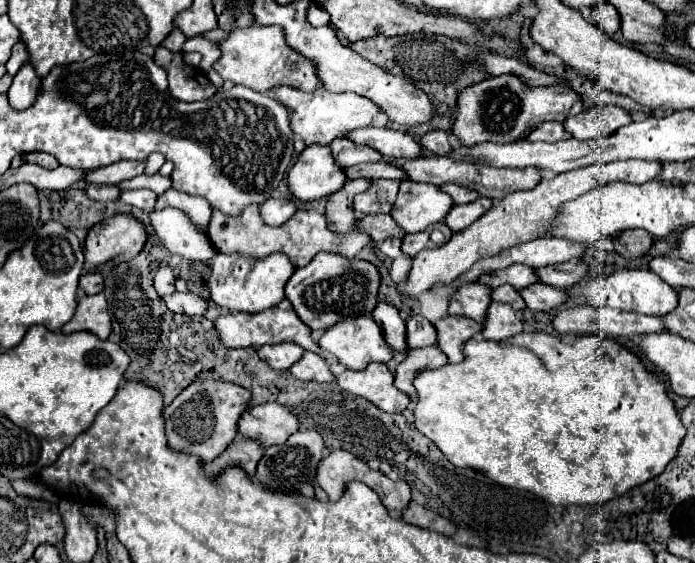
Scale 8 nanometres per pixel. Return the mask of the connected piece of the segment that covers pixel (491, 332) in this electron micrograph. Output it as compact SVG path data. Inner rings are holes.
M492 302L486 312L482 336L486 340L506 340L518 332L522 332L522 318L512 310L512 306Z

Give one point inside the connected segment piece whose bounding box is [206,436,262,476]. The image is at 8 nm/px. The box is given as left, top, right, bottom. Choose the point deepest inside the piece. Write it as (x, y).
(245, 452)

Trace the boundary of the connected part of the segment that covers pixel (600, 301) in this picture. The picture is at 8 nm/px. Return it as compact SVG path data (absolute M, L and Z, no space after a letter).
M620 268L612 272L612 276L598 274L588 280L588 302L590 306L610 306L648 316L664 316L678 306L678 296L672 286L646 268Z

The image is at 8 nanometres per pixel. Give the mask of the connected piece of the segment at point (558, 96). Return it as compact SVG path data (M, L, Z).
M496 76L486 78L478 84L470 84L458 92L456 118L452 124L452 136L462 146L474 146L478 142L516 142L526 138L532 128L546 120L564 122L582 110L580 94L576 94L566 84L554 86L528 86L516 76Z

